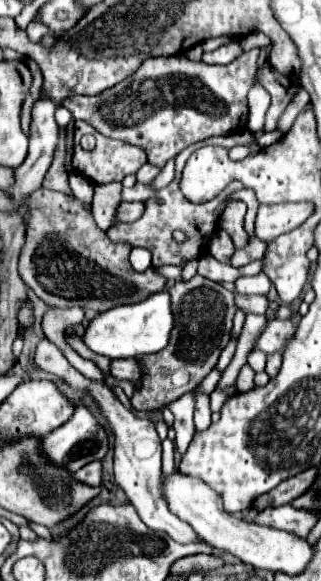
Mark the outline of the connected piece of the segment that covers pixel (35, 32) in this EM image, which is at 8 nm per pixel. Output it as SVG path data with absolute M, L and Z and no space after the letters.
M31 21L29 27L27 27L27 37L29 37L33 43L37 43L37 41L41 39L41 35L45 35L45 33L51 33L51 31L49 31L43 23L39 23L39 21Z

